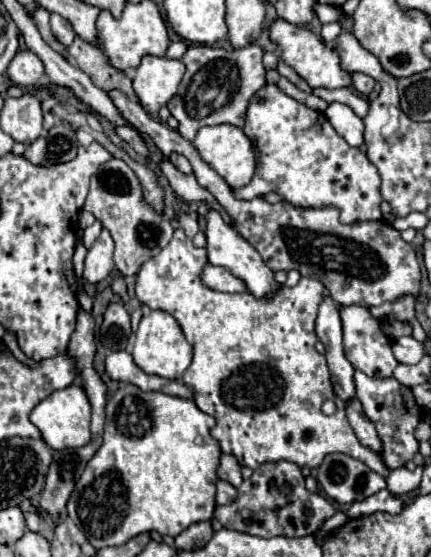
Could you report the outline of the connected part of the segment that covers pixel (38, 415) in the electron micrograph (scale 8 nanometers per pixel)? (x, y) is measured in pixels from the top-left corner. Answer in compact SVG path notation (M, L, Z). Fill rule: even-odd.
M69 385L67 389L51 393L31 411L31 423L41 431L43 441L55 451L87 445L91 439L89 421L91 421L91 407L83 387L79 385Z

